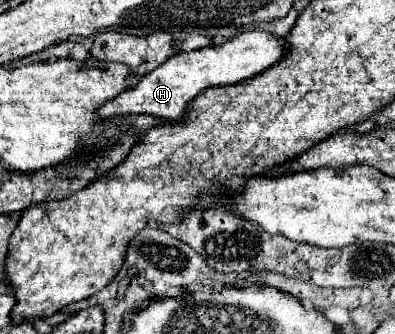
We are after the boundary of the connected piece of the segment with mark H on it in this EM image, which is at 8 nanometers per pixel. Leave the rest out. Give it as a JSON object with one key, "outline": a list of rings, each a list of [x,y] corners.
{"outline":[[[263,30],[243,32],[221,46],[209,46],[201,50],[175,54],[167,58],[163,66],[157,66],[155,70],[151,70],[151,74],[141,76],[137,84],[133,84],[131,88],[123,90],[119,96],[115,96],[113,100],[97,108],[97,116],[105,120],[113,116],[127,116],[127,114],[151,114],[163,120],[181,120],[189,112],[189,104],[205,88],[243,82],[263,72],[265,68],[277,64],[283,58],[283,54],[285,54],[285,44],[273,34]]]}

